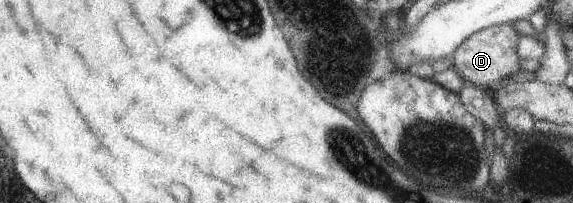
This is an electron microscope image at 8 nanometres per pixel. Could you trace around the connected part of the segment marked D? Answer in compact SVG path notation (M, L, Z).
M498 23L473 32L460 43L450 55L450 68L457 72L465 82L474 83L483 88L505 82L508 76L518 70L519 58L516 55L518 34L512 29L511 23Z

